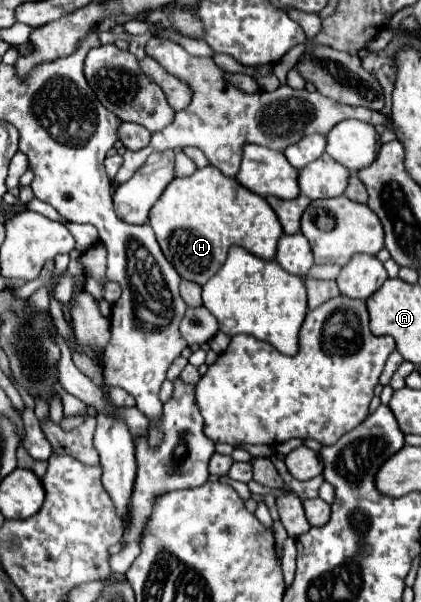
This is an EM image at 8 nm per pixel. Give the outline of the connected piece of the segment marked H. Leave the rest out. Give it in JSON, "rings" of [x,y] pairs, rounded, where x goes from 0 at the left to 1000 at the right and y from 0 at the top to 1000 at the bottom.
{"rings":[[[501,274],[468,281],[449,294],[411,297],[382,331],[359,344],[354,374],[416,450],[435,463],[473,473],[487,473],[520,450],[549,407],[582,410],[620,430],[648,430],[658,397],[672,390],[653,350],[644,350],[625,327],[582,314],[563,297],[534,294]]]}

